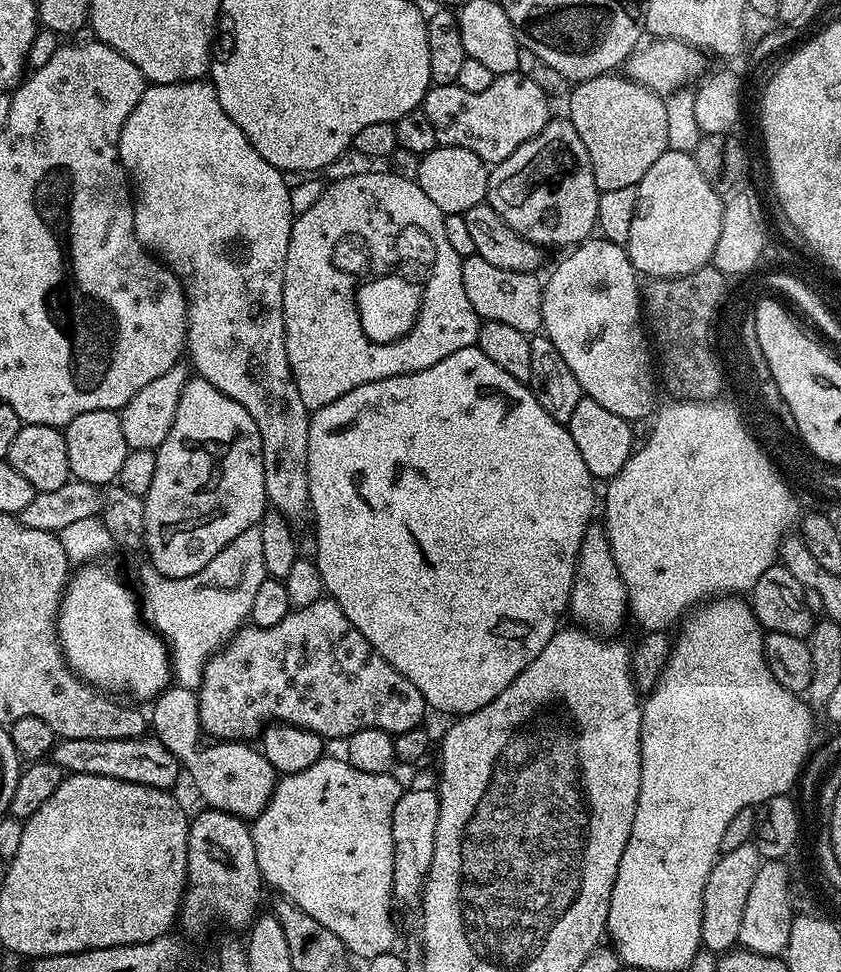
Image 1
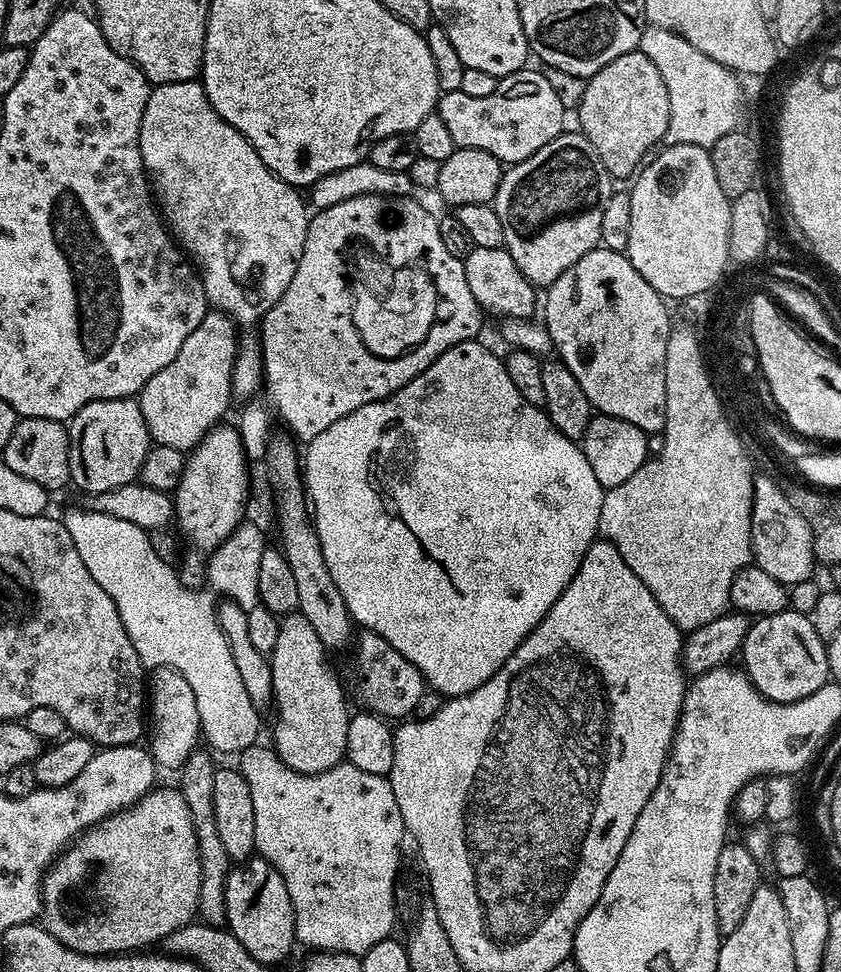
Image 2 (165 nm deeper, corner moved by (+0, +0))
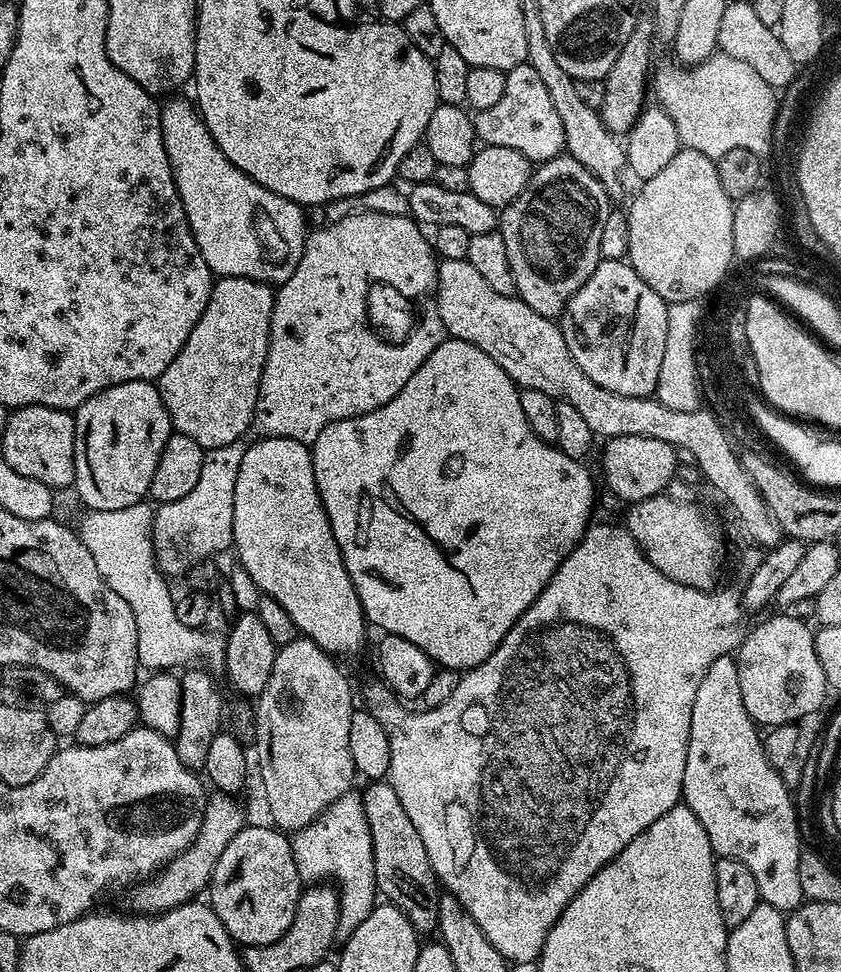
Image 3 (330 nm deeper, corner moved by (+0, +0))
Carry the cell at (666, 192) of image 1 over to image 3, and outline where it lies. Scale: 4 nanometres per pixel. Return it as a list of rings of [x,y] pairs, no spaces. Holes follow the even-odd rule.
[[[681,147],[669,164],[658,174],[639,185],[632,205],[626,208],[630,226],[630,246],[627,259],[632,268],[658,295],[669,302],[700,300],[724,280],[728,267],[734,264],[732,235],[734,234],[734,201],[718,182],[716,160],[693,148]]]

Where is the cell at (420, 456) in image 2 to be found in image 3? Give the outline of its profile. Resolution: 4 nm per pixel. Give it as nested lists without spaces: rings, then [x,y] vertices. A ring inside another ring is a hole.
[[[445,338],[434,354],[430,354],[430,358],[414,370],[414,378],[410,378],[410,382],[406,382],[404,389],[390,398],[386,406],[326,426],[326,430],[322,430],[322,434],[318,434],[316,441],[310,445],[316,485],[330,518],[338,550],[362,602],[365,621],[371,627],[373,624],[376,628],[384,628],[380,630],[389,636],[401,636],[406,638],[406,642],[414,642],[418,650],[431,658],[433,665],[457,674],[476,668],[490,658],[500,639],[516,625],[518,618],[522,618],[538,594],[542,594],[560,563],[588,531],[593,519],[596,484],[591,474],[583,468],[585,465],[581,461],[570,458],[555,443],[534,434],[530,422],[526,422],[526,414],[522,414],[520,393],[521,389],[512,383],[490,354],[482,354],[482,350],[478,350],[478,346],[470,346],[470,342]]]

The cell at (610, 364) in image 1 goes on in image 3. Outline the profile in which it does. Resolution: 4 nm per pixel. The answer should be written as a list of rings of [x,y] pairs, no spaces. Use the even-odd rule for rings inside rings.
[[[601,260],[600,265],[570,298],[558,323],[566,338],[566,346],[578,366],[598,386],[623,396],[651,397],[656,391],[658,370],[662,370],[662,354],[666,354],[666,326],[669,301],[663,300],[624,260]]]

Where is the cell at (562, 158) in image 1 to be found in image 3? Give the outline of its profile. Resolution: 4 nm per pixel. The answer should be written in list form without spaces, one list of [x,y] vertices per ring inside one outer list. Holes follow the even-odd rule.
[[[561,154],[543,161],[533,171],[526,190],[522,190],[522,194],[518,194],[518,198],[514,198],[514,202],[510,202],[499,213],[498,231],[502,234],[502,238],[506,242],[506,254],[510,258],[510,270],[514,274],[516,295],[520,297],[522,302],[526,302],[526,306],[530,306],[530,310],[538,310],[538,314],[553,318],[559,317],[563,313],[564,307],[570,302],[570,298],[574,298],[574,294],[584,285],[586,278],[590,278],[590,274],[594,274],[594,270],[600,265],[600,247],[598,246],[598,242],[602,238],[602,225],[606,223],[609,211],[610,199],[607,190],[599,178],[590,170],[586,170],[586,166],[582,166],[582,162],[578,162],[575,158],[567,154]]]

